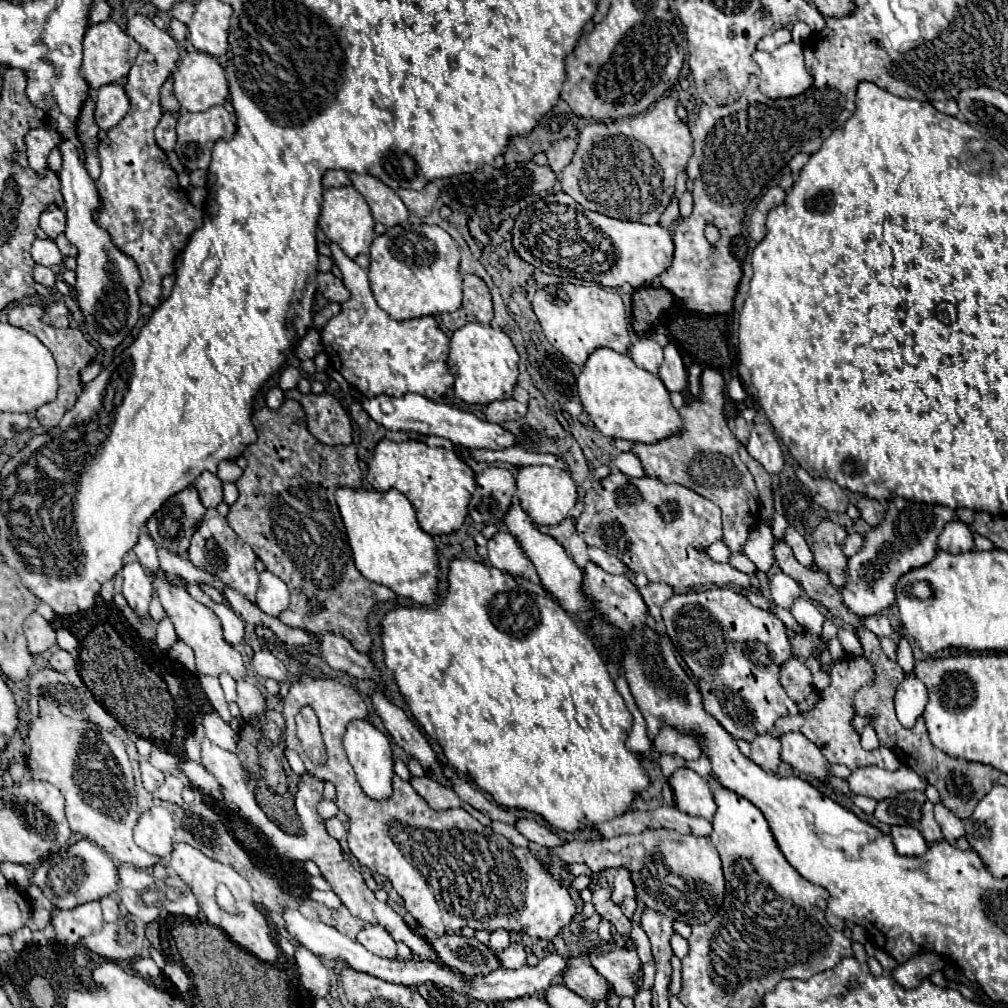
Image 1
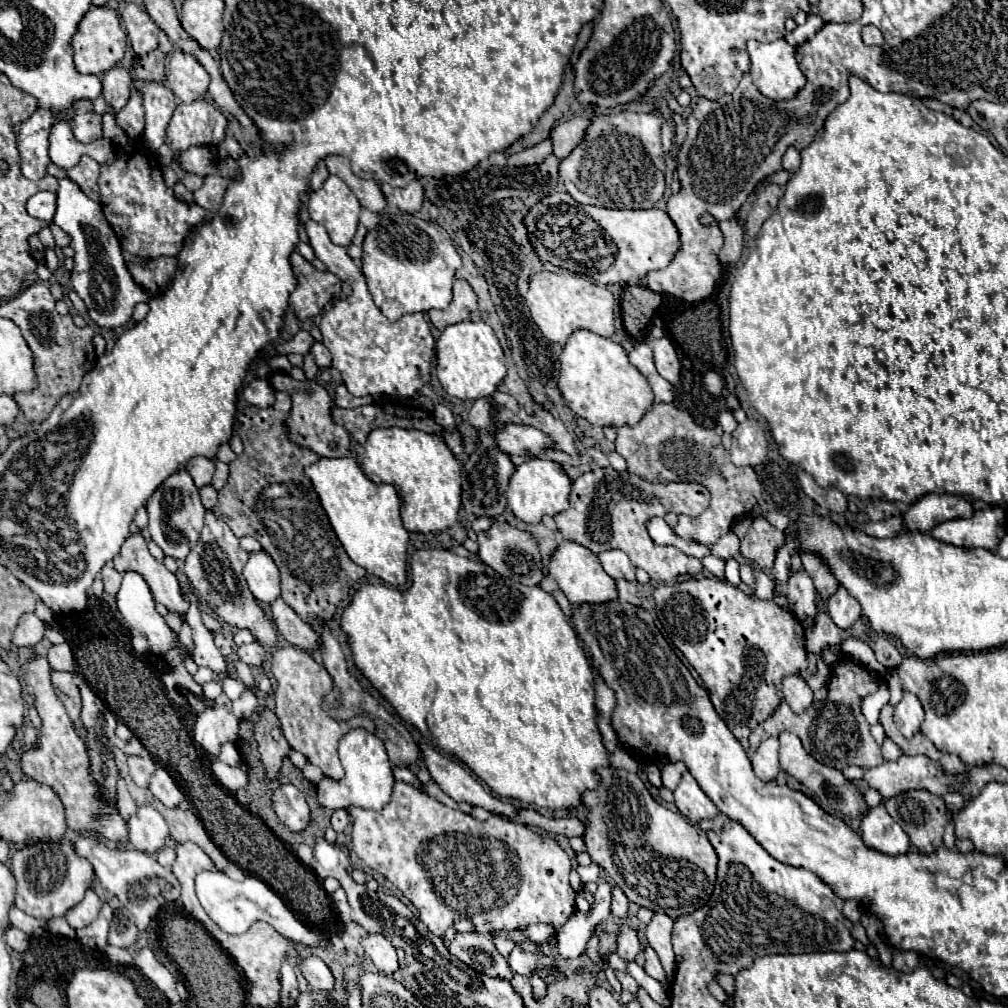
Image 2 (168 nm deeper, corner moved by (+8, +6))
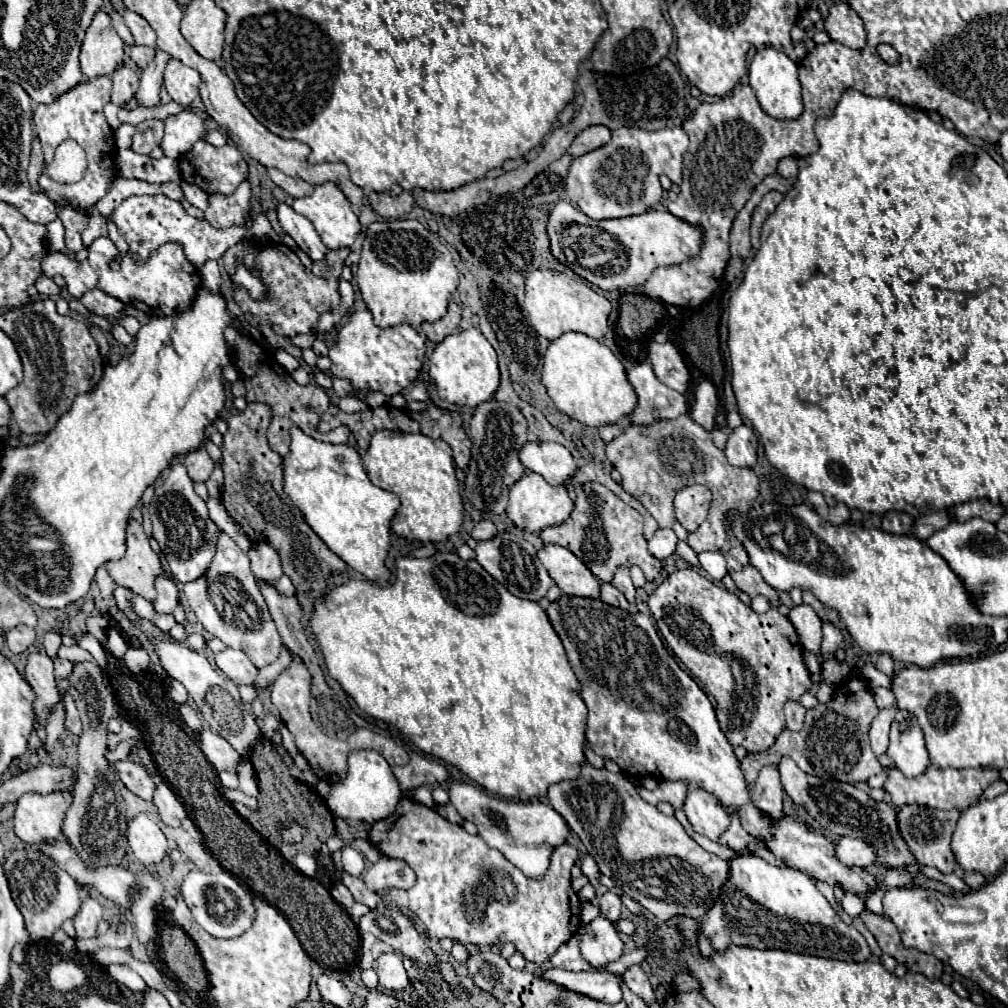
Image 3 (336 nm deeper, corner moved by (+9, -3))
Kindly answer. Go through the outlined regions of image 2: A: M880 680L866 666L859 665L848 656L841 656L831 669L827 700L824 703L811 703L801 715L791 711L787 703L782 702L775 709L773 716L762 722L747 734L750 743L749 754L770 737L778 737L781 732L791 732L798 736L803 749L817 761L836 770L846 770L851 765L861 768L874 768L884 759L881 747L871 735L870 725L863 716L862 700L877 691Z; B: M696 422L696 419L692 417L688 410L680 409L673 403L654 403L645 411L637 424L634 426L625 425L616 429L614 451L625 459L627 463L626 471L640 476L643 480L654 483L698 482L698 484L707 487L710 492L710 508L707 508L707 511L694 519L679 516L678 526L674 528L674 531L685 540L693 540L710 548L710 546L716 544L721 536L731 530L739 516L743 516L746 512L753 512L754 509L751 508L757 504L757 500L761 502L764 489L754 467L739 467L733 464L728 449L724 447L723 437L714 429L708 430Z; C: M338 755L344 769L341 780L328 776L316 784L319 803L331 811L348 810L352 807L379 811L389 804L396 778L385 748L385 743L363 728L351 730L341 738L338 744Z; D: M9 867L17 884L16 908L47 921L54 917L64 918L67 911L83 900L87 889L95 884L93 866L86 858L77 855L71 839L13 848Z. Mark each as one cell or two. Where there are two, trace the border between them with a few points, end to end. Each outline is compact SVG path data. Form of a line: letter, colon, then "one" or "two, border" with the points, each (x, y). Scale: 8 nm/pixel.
A: one
B: one
C: one
D: one

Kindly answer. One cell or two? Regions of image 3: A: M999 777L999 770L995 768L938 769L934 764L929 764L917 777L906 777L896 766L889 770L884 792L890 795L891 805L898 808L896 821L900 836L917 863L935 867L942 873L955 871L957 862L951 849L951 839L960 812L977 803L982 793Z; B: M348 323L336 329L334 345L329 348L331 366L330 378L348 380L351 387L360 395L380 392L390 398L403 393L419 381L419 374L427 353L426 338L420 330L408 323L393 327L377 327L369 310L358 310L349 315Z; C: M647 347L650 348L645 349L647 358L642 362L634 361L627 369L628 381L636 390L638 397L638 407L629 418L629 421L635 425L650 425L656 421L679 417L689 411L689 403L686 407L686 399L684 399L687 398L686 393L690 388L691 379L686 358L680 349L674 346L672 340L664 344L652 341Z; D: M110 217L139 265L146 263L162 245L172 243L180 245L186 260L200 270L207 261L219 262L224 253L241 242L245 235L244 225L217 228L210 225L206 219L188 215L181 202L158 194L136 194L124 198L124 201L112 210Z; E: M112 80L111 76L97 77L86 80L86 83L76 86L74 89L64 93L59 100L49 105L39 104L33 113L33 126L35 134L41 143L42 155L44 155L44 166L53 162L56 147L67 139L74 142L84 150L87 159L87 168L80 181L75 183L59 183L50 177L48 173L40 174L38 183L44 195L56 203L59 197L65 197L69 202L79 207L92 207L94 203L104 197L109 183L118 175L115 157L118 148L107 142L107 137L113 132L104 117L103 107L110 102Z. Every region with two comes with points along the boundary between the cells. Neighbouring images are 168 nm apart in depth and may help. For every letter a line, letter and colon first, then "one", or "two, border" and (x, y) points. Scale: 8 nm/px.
A: two, border (898, 808), (902, 804), (916, 803), (939, 809), (955, 808), (959, 812)
B: one
C: two, border (646, 358), (651, 365), (653, 373), (660, 381), (685, 394)
D: one
E: one

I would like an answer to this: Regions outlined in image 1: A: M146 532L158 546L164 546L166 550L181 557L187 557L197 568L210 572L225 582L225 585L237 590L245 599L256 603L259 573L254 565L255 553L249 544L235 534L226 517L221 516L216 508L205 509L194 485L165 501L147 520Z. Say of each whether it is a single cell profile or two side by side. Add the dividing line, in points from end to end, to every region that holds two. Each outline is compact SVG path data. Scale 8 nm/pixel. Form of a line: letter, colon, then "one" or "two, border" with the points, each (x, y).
A: two, border (206, 509), (200, 522), (192, 531), (187, 548), (187, 556)

